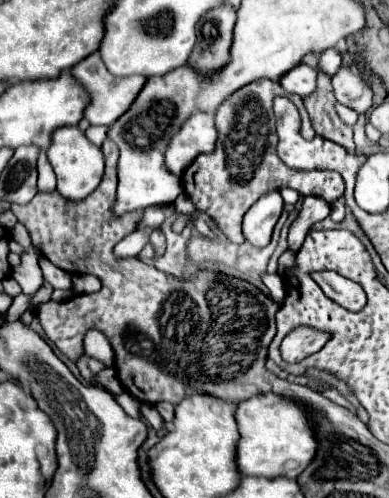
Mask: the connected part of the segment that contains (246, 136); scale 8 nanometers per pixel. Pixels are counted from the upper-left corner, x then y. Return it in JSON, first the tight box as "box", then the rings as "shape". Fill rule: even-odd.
{"box":[182,79,344,243],"shape":[[[256,79],[250,85],[234,91],[220,103],[216,111],[216,149],[210,155],[196,157],[182,175],[184,191],[192,199],[196,209],[210,215],[218,223],[220,231],[224,231],[224,235],[234,243],[244,243],[242,217],[250,209],[250,205],[256,203],[270,189],[292,187],[304,197],[322,197],[328,205],[334,205],[334,201],[344,193],[344,179],[340,173],[320,169],[296,171],[280,161],[280,157],[276,155],[276,117],[272,111],[272,99],[278,95],[288,97],[298,107],[302,117],[302,135],[314,137],[316,133],[314,129],[310,131],[310,119],[302,105],[302,97],[288,95],[286,91],[282,91],[282,87],[278,87],[278,83],[270,79]]]}

